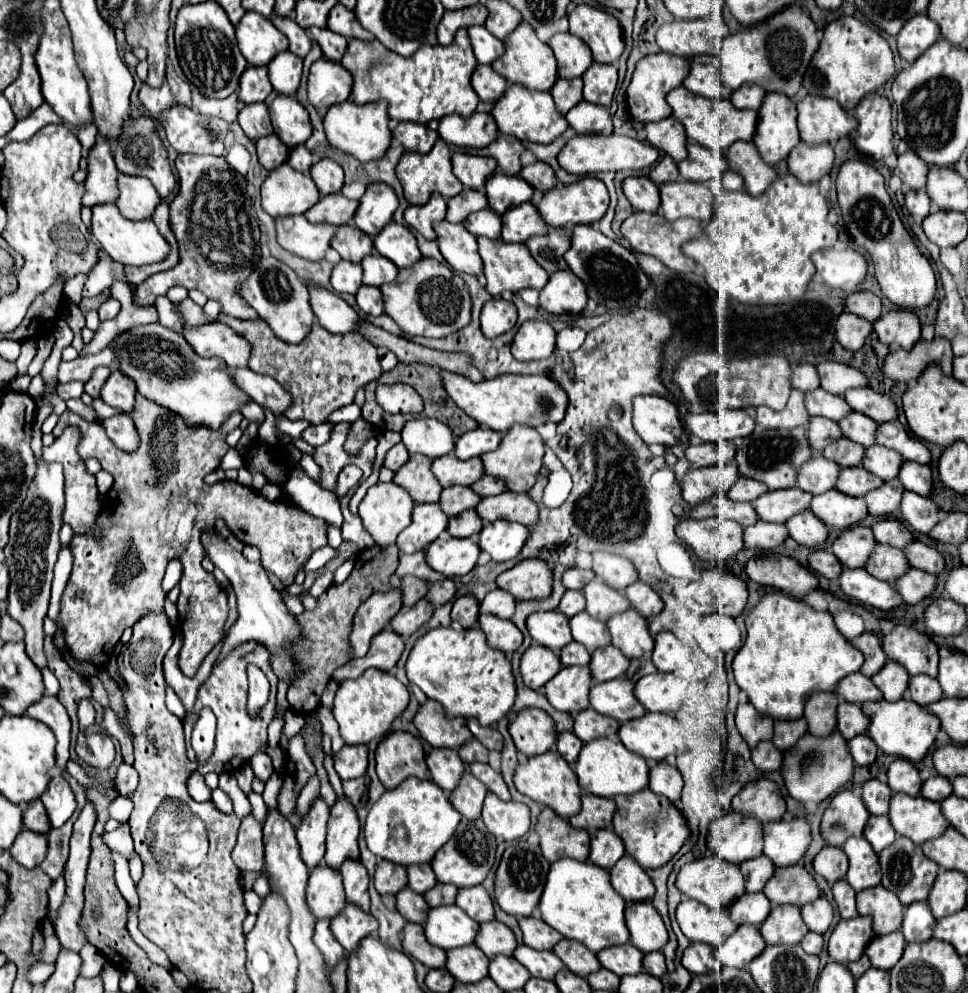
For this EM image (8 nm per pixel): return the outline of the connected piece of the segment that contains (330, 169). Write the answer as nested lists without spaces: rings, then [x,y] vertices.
[[[320,159],[312,165],[310,169],[310,175],[320,191],[320,195],[330,195],[330,193],[336,193],[342,189],[344,185],[344,173],[342,173],[342,167],[332,161],[332,159]]]

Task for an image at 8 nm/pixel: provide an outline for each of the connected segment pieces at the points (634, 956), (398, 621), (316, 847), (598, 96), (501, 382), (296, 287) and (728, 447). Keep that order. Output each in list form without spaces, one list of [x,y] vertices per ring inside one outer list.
[[[624,943],[624,945],[620,945],[620,947],[616,945],[616,947],[602,949],[602,951],[596,955],[598,963],[600,963],[604,969],[608,969],[608,971],[620,975],[620,977],[640,973],[640,971],[642,971],[642,957],[644,957],[644,955],[638,953],[638,949],[634,949],[630,943]]]
[[[420,599],[414,607],[406,609],[402,607],[396,617],[392,617],[390,621],[390,629],[402,637],[410,637],[420,625],[424,625],[434,613],[434,607],[430,603],[426,603],[426,599]]]
[[[318,797],[312,809],[302,817],[302,825],[296,829],[296,839],[300,845],[300,857],[306,863],[308,871],[318,867],[324,857],[324,837],[328,821],[328,805]]]
[[[592,63],[590,69],[582,75],[584,79],[584,101],[608,107],[612,103],[616,85],[618,85],[618,67]]]
[[[440,371],[442,385],[448,397],[478,425],[490,427],[494,431],[508,431],[514,423],[522,423],[528,427],[540,427],[548,421],[560,423],[564,419],[564,411],[568,405],[566,393],[560,385],[542,375],[498,375],[494,379],[484,379],[480,383],[468,381],[464,375]]]
[[[274,257],[262,259],[262,263],[254,269],[254,273],[248,277],[248,281],[242,285],[244,299],[258,311],[260,319],[264,319],[270,329],[286,343],[300,343],[306,339],[306,335],[312,329],[314,323],[314,311],[310,305],[310,293],[306,283],[296,275],[294,269],[280,263]]]
[[[714,443],[714,451],[716,451],[718,463],[722,463],[722,461],[728,461],[734,457],[736,447],[732,443]]]

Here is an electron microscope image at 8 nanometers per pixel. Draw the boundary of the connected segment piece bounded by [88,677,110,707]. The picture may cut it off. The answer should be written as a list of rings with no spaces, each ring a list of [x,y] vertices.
[[[88,677],[90,685],[92,685],[92,699],[96,699],[98,703],[102,703],[104,707],[110,705],[110,699],[108,699],[108,691],[104,687],[104,683],[98,679],[98,677]]]

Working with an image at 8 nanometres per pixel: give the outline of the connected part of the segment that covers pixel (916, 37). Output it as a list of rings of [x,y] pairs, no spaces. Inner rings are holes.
[[[916,15],[898,33],[898,53],[902,59],[912,63],[938,39],[938,23],[934,23],[928,15]]]

